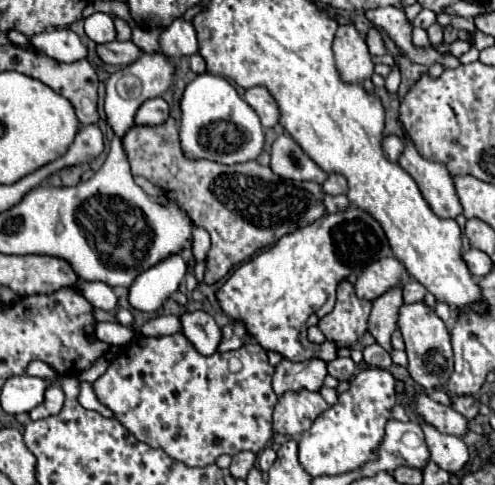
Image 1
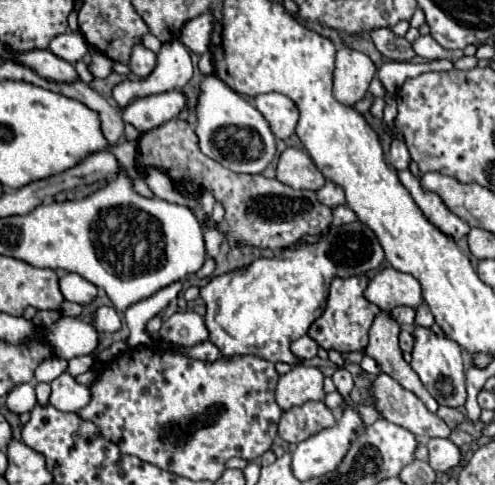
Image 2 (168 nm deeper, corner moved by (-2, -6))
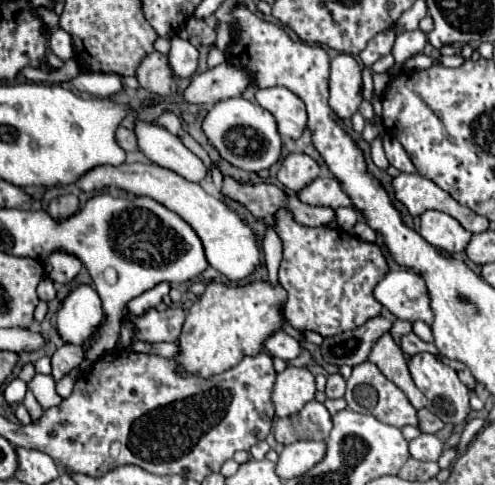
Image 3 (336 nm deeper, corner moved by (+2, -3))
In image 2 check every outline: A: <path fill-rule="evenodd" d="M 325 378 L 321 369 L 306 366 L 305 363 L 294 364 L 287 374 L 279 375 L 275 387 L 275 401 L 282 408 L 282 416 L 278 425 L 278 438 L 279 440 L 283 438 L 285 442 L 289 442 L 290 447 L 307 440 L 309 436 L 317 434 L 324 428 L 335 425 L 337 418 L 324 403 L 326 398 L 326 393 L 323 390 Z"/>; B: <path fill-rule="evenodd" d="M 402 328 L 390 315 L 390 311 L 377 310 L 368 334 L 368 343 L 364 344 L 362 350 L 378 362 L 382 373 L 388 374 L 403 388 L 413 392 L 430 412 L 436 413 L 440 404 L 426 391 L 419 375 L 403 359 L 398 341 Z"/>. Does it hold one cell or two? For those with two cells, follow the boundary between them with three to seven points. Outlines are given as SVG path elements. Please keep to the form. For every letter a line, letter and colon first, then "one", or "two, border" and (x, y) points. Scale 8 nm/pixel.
A: two, border (323, 401), (305, 401), (300, 405), (282, 411)
B: one

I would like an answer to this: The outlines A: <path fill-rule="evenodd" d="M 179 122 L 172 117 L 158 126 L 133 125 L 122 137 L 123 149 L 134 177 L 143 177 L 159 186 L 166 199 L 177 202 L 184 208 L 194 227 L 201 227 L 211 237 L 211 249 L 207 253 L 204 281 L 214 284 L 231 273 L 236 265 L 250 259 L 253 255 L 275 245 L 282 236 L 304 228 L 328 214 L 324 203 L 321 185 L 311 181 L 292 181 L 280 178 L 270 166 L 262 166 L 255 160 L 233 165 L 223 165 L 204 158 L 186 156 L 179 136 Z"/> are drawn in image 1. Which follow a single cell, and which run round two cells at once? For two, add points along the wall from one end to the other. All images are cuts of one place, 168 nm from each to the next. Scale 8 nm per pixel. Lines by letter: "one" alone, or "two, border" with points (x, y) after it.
A: one

